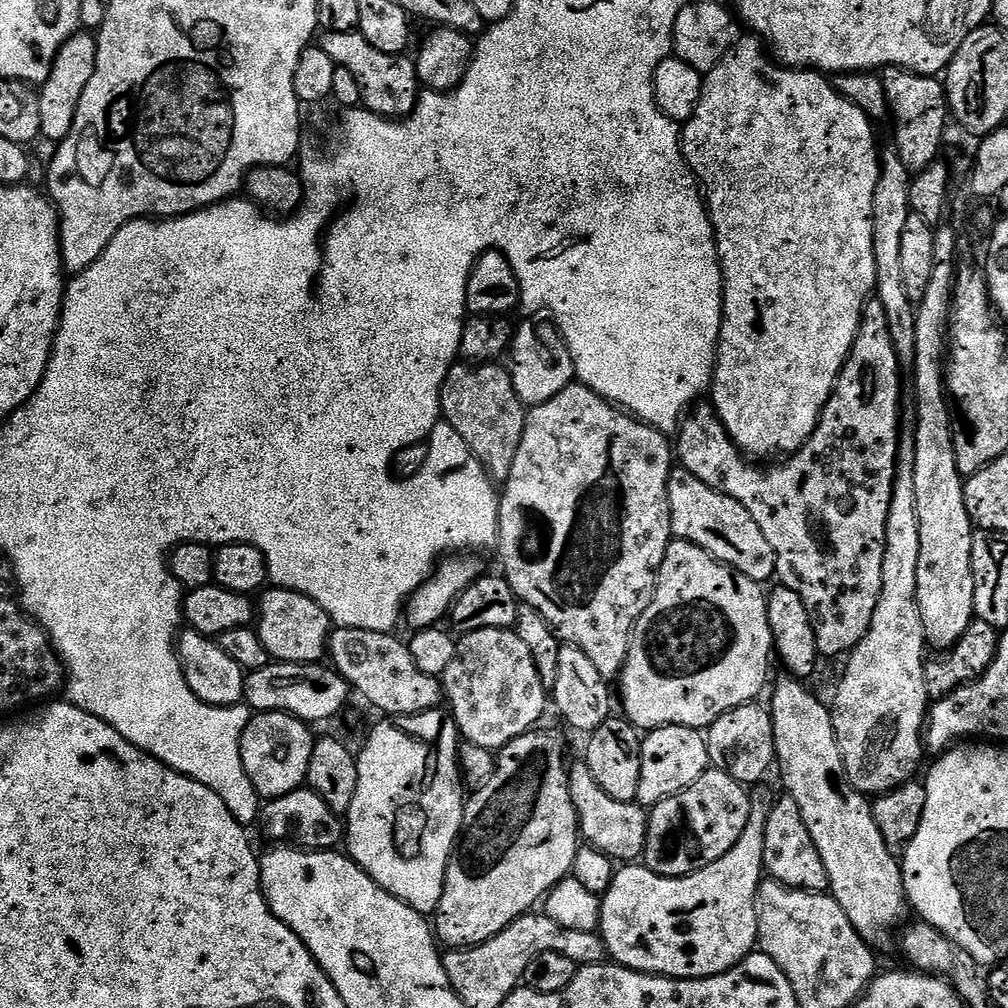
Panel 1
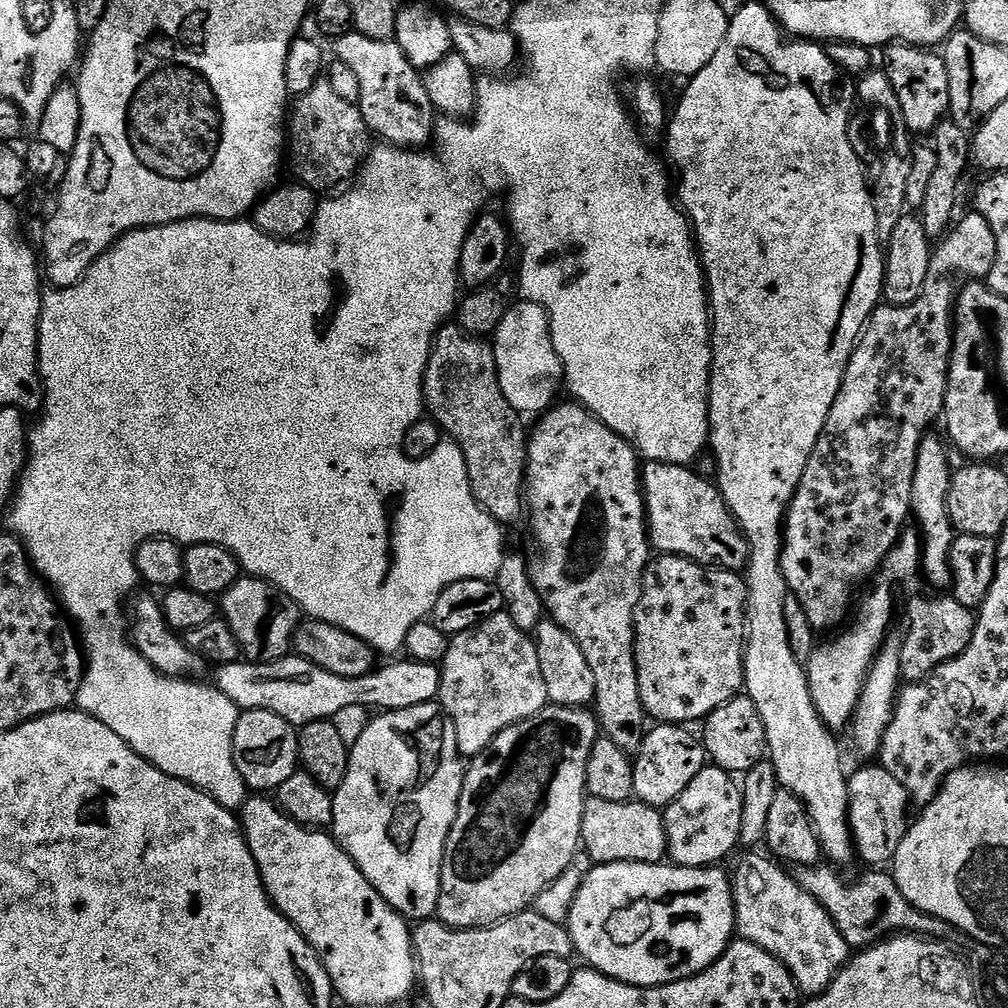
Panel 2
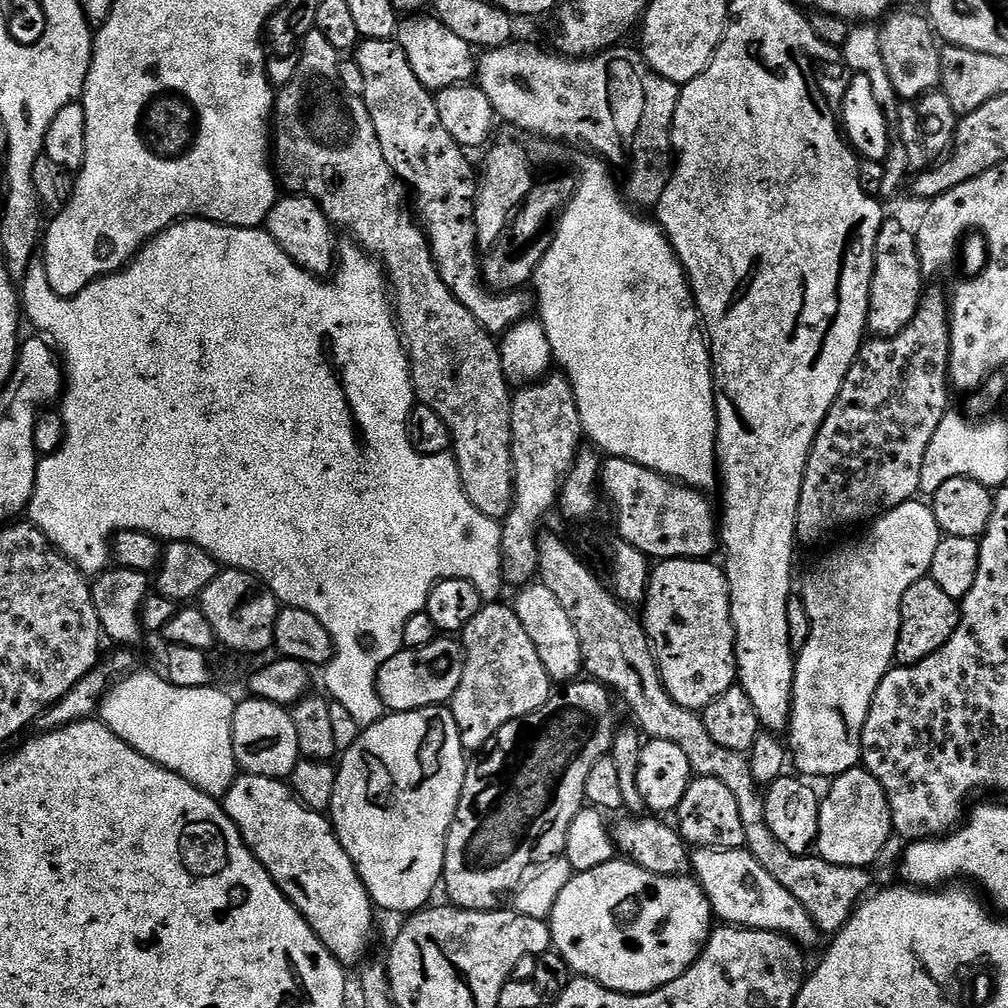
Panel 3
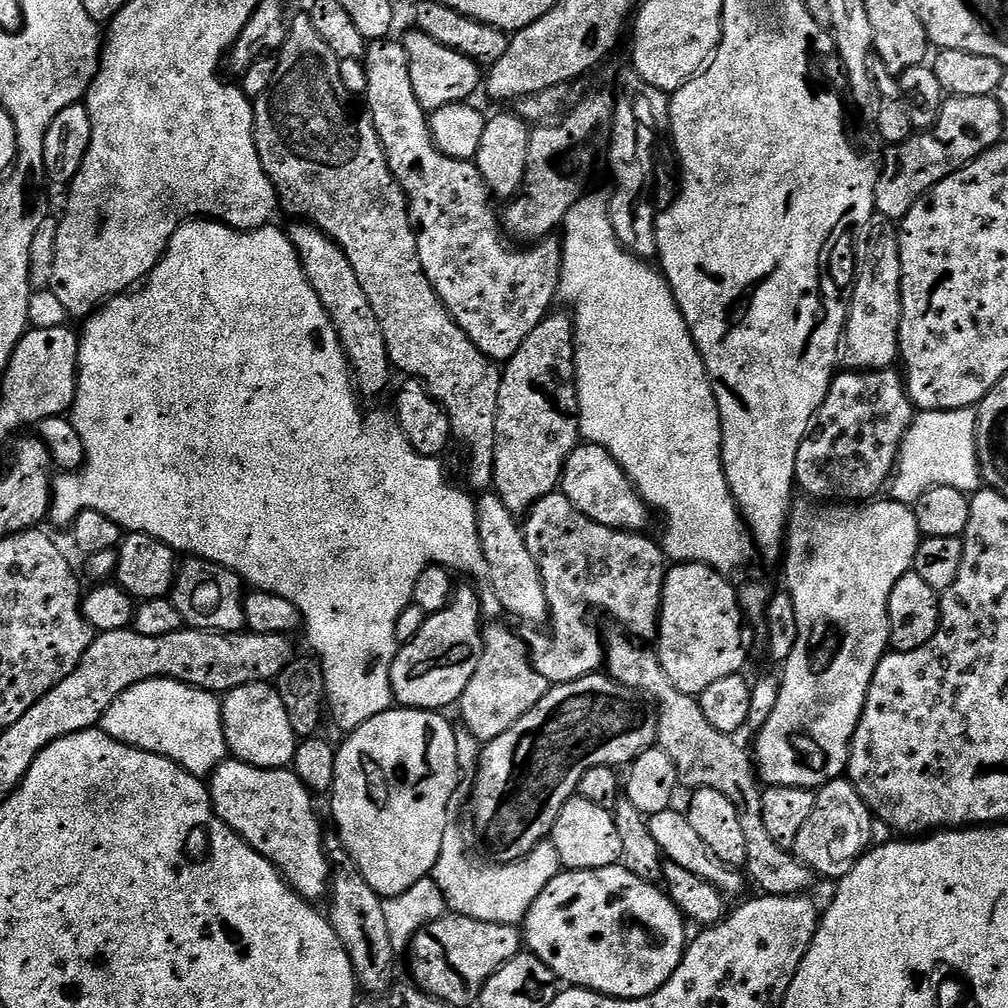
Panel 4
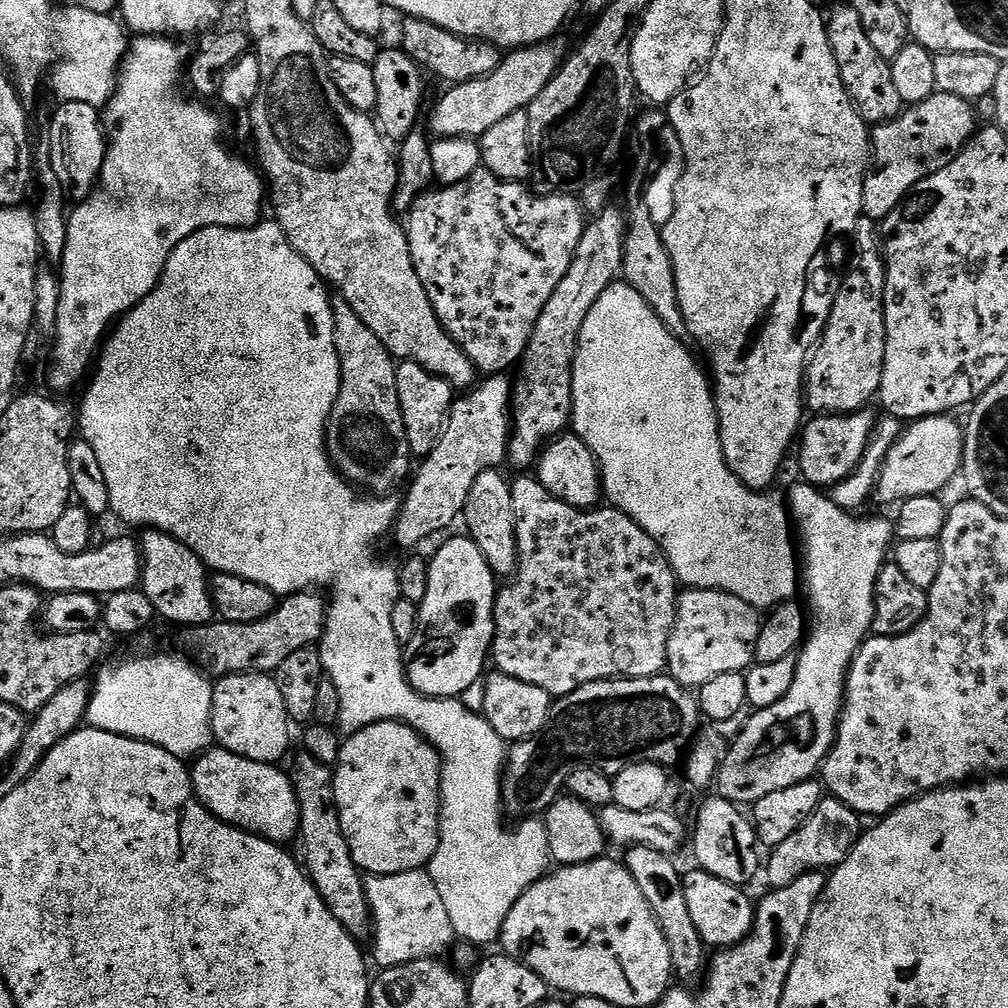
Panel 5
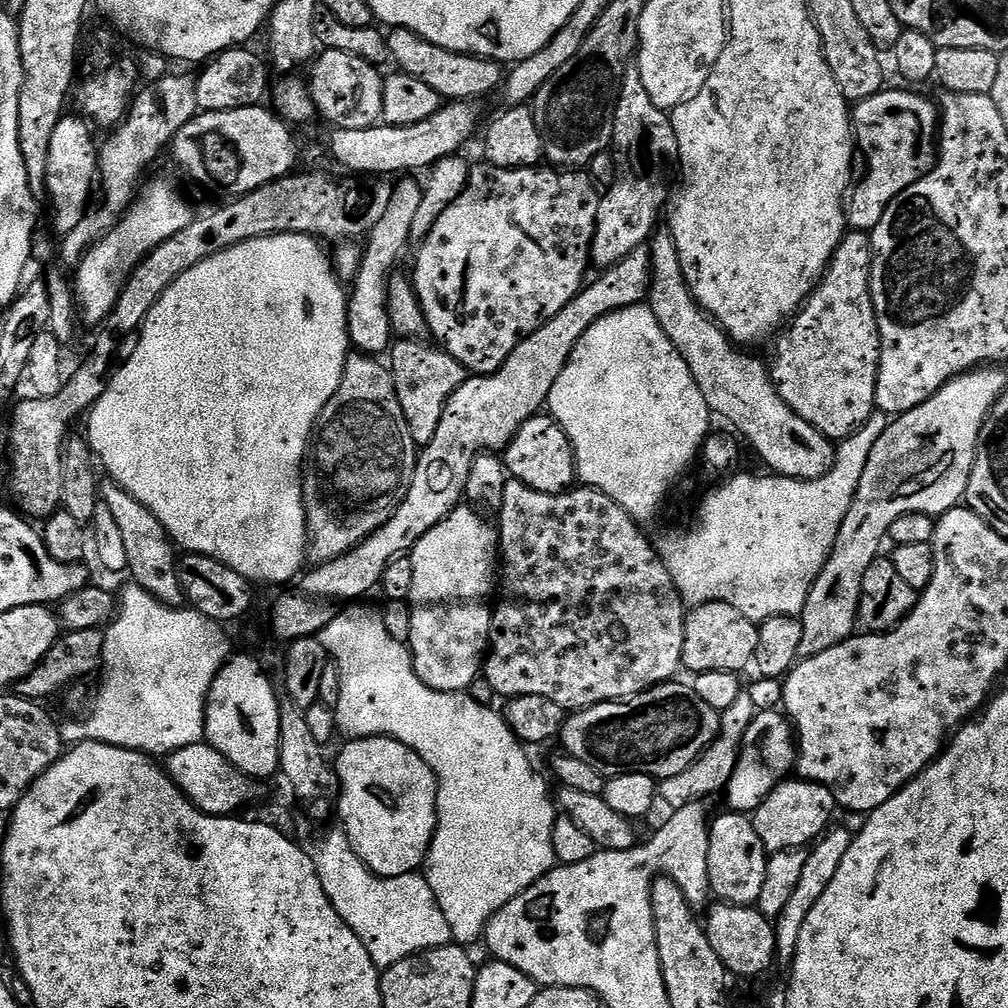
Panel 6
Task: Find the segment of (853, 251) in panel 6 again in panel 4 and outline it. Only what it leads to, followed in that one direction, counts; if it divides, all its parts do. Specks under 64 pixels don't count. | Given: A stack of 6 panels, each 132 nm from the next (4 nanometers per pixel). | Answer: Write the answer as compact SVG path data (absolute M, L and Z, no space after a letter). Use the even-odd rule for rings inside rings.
M874 214L856 245L856 279L842 337L842 364L853 372L880 372L900 360L902 258L900 233L890 218Z

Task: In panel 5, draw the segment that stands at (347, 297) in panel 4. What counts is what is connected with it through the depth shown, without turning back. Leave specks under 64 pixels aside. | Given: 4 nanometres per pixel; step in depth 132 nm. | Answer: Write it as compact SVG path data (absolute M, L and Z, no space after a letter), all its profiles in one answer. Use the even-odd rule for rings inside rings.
M333 299L332 313L334 314L334 346L340 359L340 393L328 419L326 433L328 456L336 471L357 489L368 494L395 493L392 491L400 483L403 485L409 479L414 468L414 457L410 450L410 442L406 438L406 426L402 422L402 406L398 406L397 361L388 353L386 346L378 342L374 330L370 330L366 322L362 322L362 318L354 314L354 310L345 300Z

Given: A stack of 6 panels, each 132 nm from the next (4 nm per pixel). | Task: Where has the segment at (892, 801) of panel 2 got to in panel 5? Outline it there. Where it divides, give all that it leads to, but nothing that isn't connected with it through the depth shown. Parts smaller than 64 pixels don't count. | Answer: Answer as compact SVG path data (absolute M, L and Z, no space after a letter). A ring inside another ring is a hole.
M835 798L821 799L812 817L798 831L790 834L786 842L771 849L769 856L772 857L766 860L767 887L772 890L785 888L798 882L798 878L807 872L836 869L852 853L853 846L860 839L860 823L861 817L850 806Z

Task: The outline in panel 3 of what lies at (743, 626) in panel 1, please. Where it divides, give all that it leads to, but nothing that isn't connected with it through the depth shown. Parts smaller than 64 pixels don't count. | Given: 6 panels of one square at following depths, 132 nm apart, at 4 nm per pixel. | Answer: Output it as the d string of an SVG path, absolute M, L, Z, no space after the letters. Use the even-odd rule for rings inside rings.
M711 559L659 561L651 569L648 578L648 592L645 593L642 601L642 609L644 608L644 616L642 615L644 632L648 635L648 641L652 643L652 652L656 656L656 665L660 667L662 682L670 694L670 698L674 698L674 702L678 702L678 706L686 706L693 710L703 710L706 706L710 706L710 702L714 702L719 696L726 694L726 690L730 690L738 680L736 670L736 631L732 625L732 603L728 593L728 578L724 575L723 567L719 563L712 563Z

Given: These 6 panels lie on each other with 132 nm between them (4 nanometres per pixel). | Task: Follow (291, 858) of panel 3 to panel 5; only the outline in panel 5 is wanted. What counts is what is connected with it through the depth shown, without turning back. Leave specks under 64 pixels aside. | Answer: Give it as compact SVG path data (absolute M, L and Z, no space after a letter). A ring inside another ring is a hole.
M219 746L209 747L203 754L197 755L194 763L190 771L196 798L223 824L253 832L255 836L281 846L287 845L287 840L297 839L300 807L291 775L285 769L283 772L283 767L254 762Z

